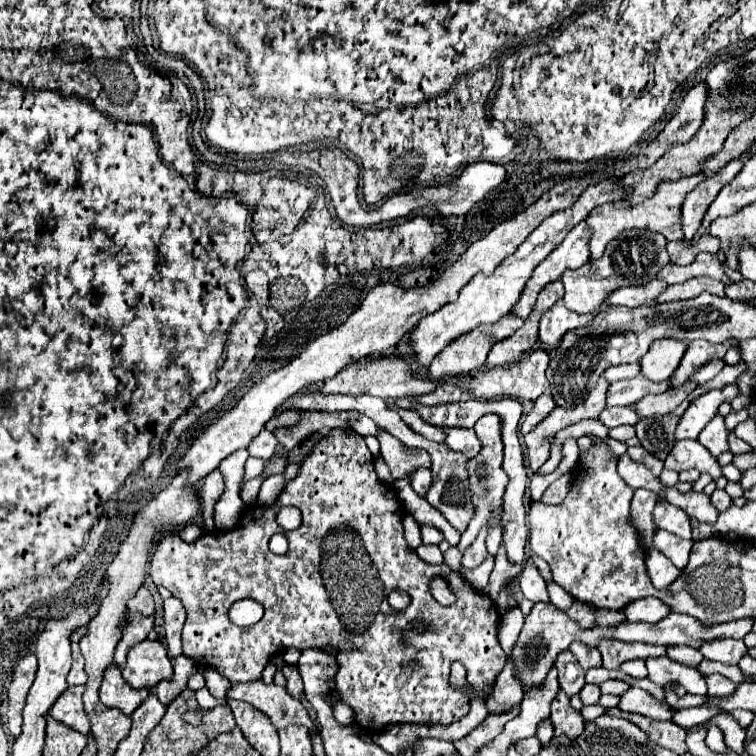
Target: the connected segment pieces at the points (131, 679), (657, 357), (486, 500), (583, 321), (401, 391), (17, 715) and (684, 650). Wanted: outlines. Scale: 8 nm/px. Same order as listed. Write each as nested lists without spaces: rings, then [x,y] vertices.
[[[145,639],[133,645],[127,653],[127,663],[123,667],[123,677],[131,687],[155,687],[161,679],[173,677],[173,665],[167,657],[165,647],[159,641]]]
[[[659,339],[651,343],[651,349],[641,359],[641,375],[651,381],[667,381],[685,353],[687,345],[675,339]]]
[[[483,415],[477,423],[475,423],[475,433],[479,437],[479,441],[483,443],[481,453],[477,453],[473,459],[467,461],[467,473],[469,473],[469,485],[471,485],[471,495],[473,495],[473,505],[475,505],[475,513],[473,519],[467,527],[467,531],[461,535],[459,541],[459,549],[465,551],[467,545],[471,545],[471,541],[477,537],[477,531],[483,525],[489,525],[491,521],[495,521],[501,529],[503,529],[503,491],[507,485],[507,475],[501,469],[501,461],[503,461],[503,445],[501,445],[501,431],[499,431],[499,417],[497,415]]]
[[[557,301],[557,303],[555,303],[551,309],[547,309],[547,313],[543,313],[543,317],[541,317],[539,343],[541,343],[545,349],[555,349],[565,331],[583,327],[583,325],[587,325],[593,317],[595,317],[593,313],[579,315],[579,313],[575,313],[575,311],[569,311],[561,301]]]
[[[381,357],[375,361],[357,361],[353,365],[347,365],[333,379],[327,379],[319,391],[323,395],[341,393],[341,395],[351,395],[351,397],[375,395],[381,399],[395,399],[395,397],[415,399],[415,397],[435,391],[435,387],[437,387],[437,383],[433,383],[433,381],[417,381],[417,375],[413,375],[413,371],[409,369],[409,363],[405,363],[403,359]]]
[[[27,655],[23,657],[13,673],[13,681],[9,685],[9,711],[7,711],[7,727],[11,737],[19,737],[21,733],[21,711],[25,705],[25,697],[27,691],[35,679],[35,671],[37,671],[37,659],[35,655]]]
[[[669,645],[667,647],[667,657],[671,657],[673,661],[677,661],[681,665],[687,665],[687,667],[697,667],[697,663],[701,661],[699,651],[693,649],[693,647],[675,647],[675,645]]]

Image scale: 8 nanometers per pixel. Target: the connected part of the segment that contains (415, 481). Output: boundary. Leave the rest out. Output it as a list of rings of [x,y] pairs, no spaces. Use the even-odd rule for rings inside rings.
[[[419,468],[410,479],[412,489],[421,497],[425,496],[431,483],[432,473],[430,469],[426,468]]]

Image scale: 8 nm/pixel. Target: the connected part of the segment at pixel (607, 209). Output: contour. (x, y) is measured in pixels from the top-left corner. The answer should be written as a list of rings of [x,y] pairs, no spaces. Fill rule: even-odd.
[[[703,173],[699,175],[691,175],[691,177],[683,177],[683,179],[677,179],[677,181],[663,181],[655,193],[651,197],[647,197],[643,203],[639,205],[619,205],[619,203],[607,203],[607,205],[599,205],[595,207],[585,223],[589,225],[589,229],[593,229],[593,235],[591,235],[591,241],[589,241],[589,251],[591,251],[591,257],[589,259],[599,259],[605,251],[605,245],[617,237],[621,231],[625,229],[649,229],[649,231],[657,231],[657,233],[663,233],[663,237],[667,241],[681,241],[683,239],[683,233],[681,233],[681,221],[679,221],[679,207],[683,203],[683,197],[697,185],[703,181]]]

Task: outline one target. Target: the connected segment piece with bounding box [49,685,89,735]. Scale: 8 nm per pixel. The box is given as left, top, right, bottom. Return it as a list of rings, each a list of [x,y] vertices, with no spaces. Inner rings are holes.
[[[75,685],[75,687],[67,687],[65,693],[55,701],[55,705],[51,707],[51,717],[65,723],[67,727],[87,735],[89,733],[89,721],[87,715],[83,711],[83,703],[81,703],[81,695],[85,691],[85,685]]]

